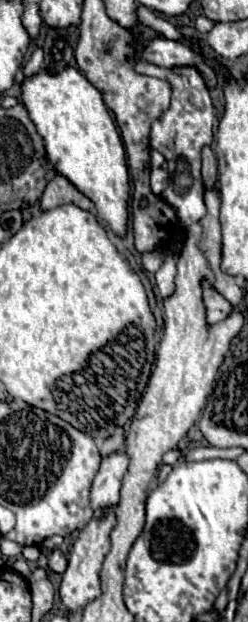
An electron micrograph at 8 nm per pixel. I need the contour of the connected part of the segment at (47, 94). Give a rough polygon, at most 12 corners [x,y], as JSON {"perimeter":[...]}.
{"perimeter":[[75,68],[25,80],[49,162],[123,238],[129,170],[101,92]]}

